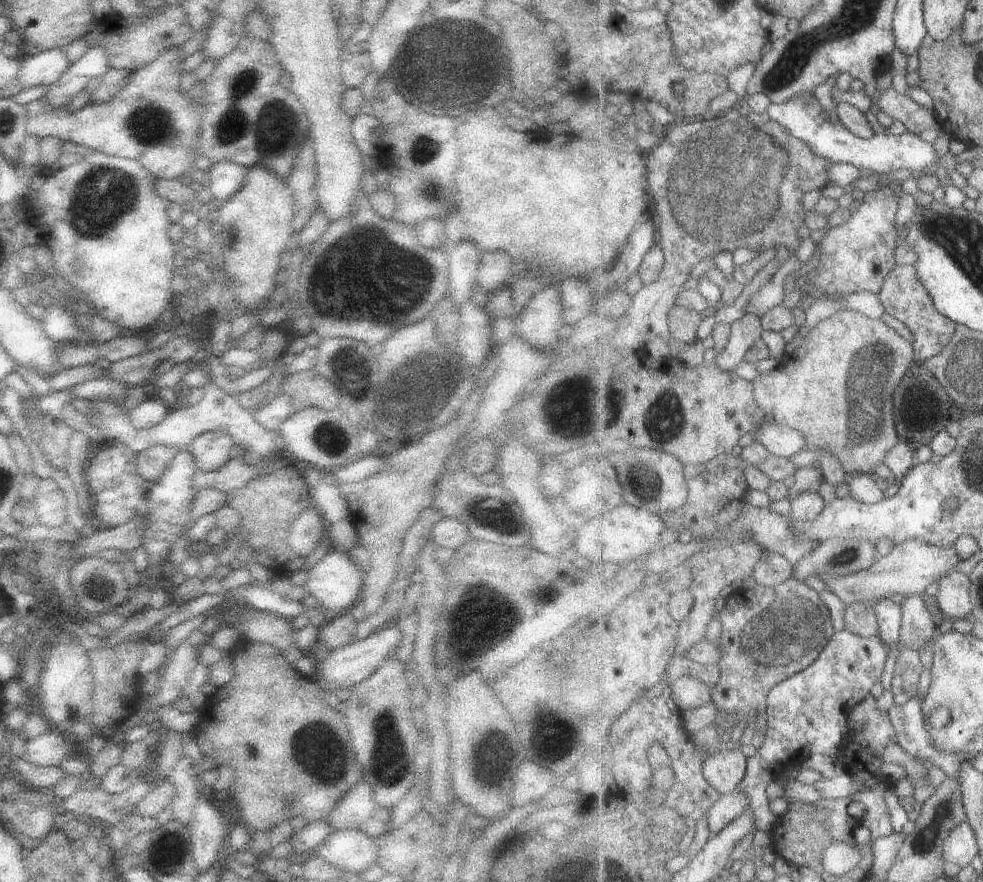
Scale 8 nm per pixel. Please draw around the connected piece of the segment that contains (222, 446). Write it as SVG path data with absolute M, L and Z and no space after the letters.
M218 430L200 434L189 447L196 466L203 471L222 468L233 458L234 441L229 432Z

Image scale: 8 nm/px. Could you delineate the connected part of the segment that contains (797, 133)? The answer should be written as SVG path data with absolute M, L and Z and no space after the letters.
M812 93L802 94L784 103L773 102L766 114L770 114L776 122L781 122L782 126L790 129L796 138L808 142L816 154L836 162L853 164L860 170L872 170L875 175L892 174L900 168L922 173L930 170L942 171L939 164L940 156L934 144L926 142L926 139L918 133L907 130L900 136L895 136L887 135L881 130L876 136L864 139L844 125L835 109L825 111L819 100L814 100L812 95Z

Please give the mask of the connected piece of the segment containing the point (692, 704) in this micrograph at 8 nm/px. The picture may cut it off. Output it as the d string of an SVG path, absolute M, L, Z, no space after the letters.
M685 676L674 682L674 698L684 712L696 710L713 701L713 687L699 678Z

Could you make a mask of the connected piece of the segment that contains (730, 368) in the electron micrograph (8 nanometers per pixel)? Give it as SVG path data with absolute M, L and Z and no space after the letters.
M746 314L733 323L732 334L727 350L718 355L713 361L724 372L735 372L736 366L745 361L750 348L763 338L762 318L757 314Z

